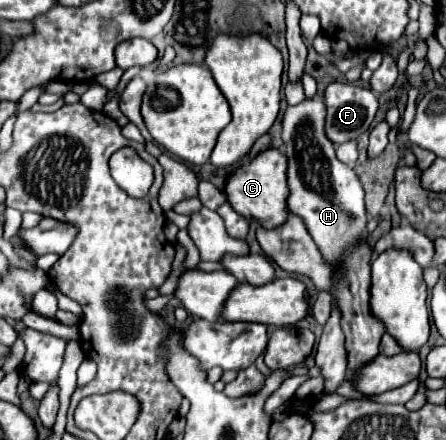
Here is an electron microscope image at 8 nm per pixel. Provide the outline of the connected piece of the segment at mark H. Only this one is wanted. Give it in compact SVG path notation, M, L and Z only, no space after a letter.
M319 97L303 99L295 107L287 107L283 113L281 139L285 143L285 155L289 161L287 169L287 207L297 213L311 237L317 241L323 257L333 263L341 257L347 245L365 239L365 193L357 173L343 165L335 157L335 143L325 135L325 103Z

